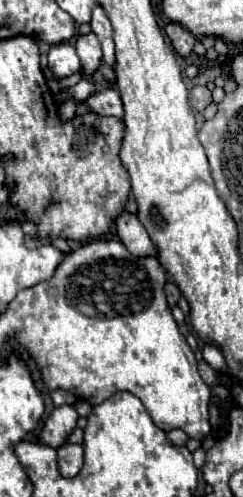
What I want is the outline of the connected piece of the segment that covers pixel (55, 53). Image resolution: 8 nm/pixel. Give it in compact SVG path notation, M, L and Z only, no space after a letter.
M71 42L53 44L49 50L49 68L55 76L65 78L81 70L81 60L77 58L75 46Z

